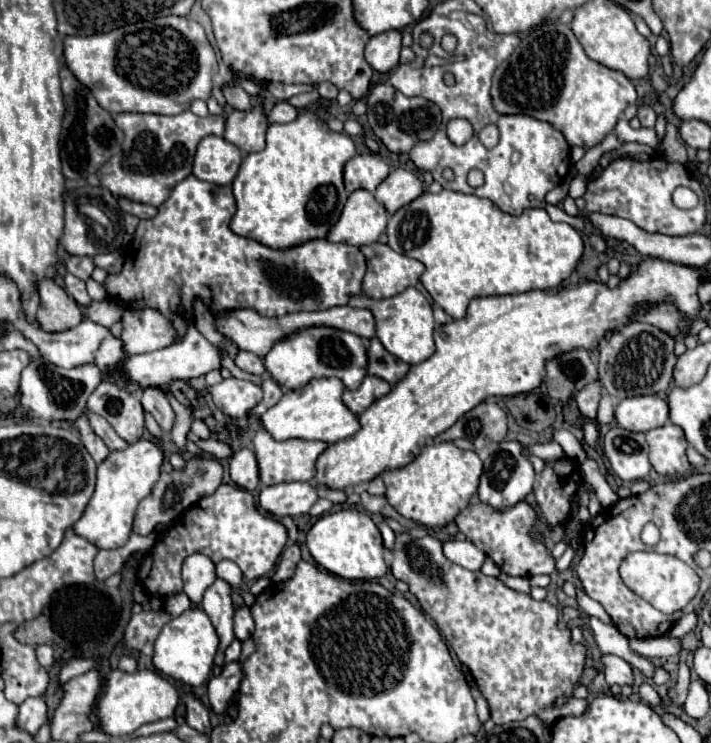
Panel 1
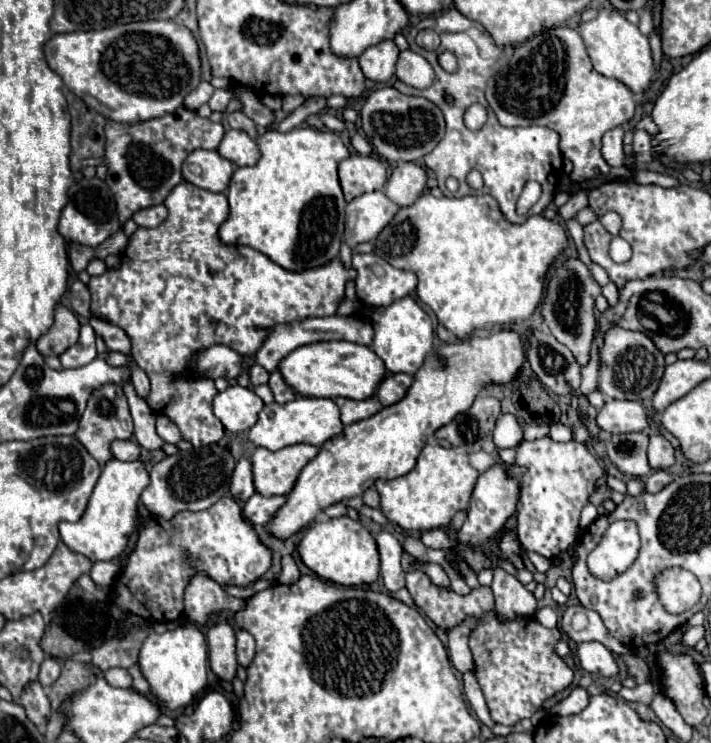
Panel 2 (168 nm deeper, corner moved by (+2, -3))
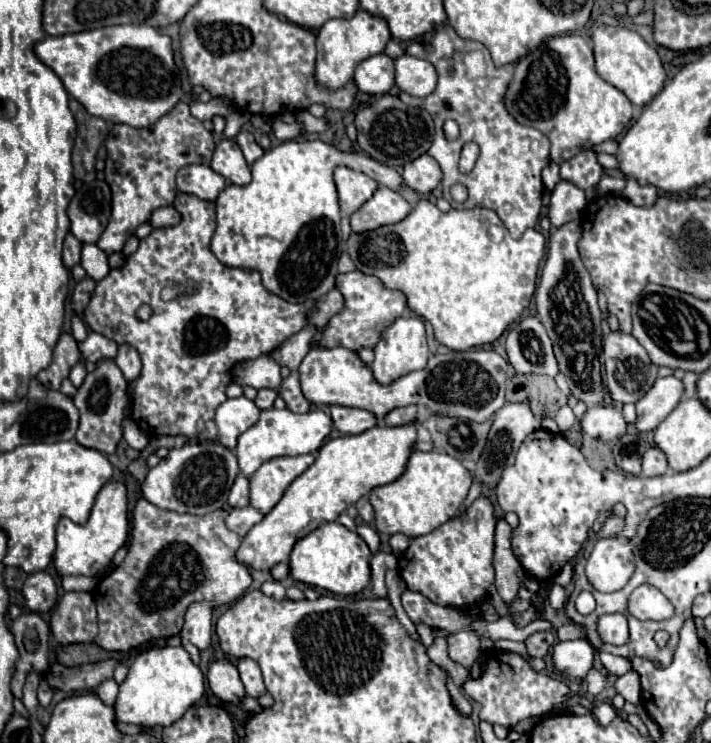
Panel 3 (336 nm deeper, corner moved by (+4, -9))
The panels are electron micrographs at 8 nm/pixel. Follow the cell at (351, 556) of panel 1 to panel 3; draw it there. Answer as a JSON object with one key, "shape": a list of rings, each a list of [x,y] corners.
{"shape":[[[329,522],[307,536],[303,536],[291,552],[291,576],[297,582],[303,582],[313,588],[323,588],[327,592],[339,596],[359,594],[369,584],[369,548],[367,544],[351,530],[341,526],[339,522]]]}

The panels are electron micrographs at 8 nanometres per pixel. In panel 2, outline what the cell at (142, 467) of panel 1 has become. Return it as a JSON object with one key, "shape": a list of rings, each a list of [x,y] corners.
{"shape":[[[111,458],[95,484],[95,490],[89,498],[87,510],[77,522],[61,522],[59,532],[61,540],[73,550],[93,560],[113,560],[121,556],[121,552],[127,548],[129,536],[135,530],[135,518],[137,518],[137,504],[141,492],[149,486],[149,470],[145,468],[145,462],[133,460],[123,462],[117,458]]]}

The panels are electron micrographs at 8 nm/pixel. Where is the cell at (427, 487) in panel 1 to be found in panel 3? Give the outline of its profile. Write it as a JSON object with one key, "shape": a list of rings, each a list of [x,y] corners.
{"shape":[[[414,450],[405,472],[397,480],[371,490],[369,502],[375,510],[375,526],[383,534],[405,534],[409,538],[425,536],[455,518],[471,484],[471,472],[449,454]]]}

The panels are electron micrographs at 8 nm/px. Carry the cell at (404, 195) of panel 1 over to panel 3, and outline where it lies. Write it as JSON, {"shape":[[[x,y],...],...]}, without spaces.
{"shape":[[[421,154],[417,160],[407,162],[403,170],[405,184],[421,194],[429,194],[433,188],[437,188],[441,184],[441,178],[443,172],[429,154]]]}

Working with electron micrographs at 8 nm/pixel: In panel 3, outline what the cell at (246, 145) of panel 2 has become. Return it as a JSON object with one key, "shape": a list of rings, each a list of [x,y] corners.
{"shape":[[[229,138],[219,140],[219,144],[213,152],[211,168],[217,174],[221,174],[229,184],[245,186],[247,182],[251,182],[251,170],[235,140],[229,140]]]}

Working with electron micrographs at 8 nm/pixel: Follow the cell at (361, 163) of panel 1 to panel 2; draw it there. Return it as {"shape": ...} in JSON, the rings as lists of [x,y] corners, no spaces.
{"shape":[[[353,154],[339,164],[339,182],[347,202],[365,192],[383,190],[385,180],[387,180],[385,164],[373,156]]]}

